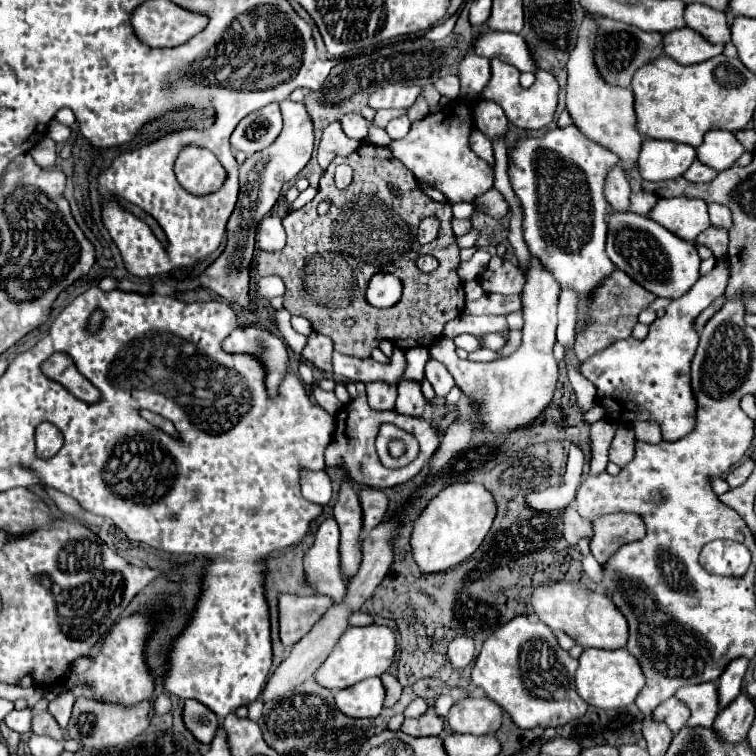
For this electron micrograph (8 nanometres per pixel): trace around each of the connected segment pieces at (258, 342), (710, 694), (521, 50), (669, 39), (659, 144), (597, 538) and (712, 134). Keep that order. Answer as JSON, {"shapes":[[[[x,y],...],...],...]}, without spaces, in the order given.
{"shapes":[[[[257,325],[237,327],[223,343],[223,351],[231,355],[251,355],[265,365],[265,389],[271,397],[279,395],[283,375],[287,375],[287,345],[267,329]]],[[[717,681],[681,687],[675,693],[675,697],[679,697],[679,701],[683,701],[683,705],[687,705],[691,711],[691,717],[687,721],[689,727],[711,727],[713,725],[719,713]]],[[[481,33],[479,39],[473,41],[473,49],[487,59],[501,57],[505,63],[515,65],[519,71],[537,71],[527,43],[517,33]]],[[[689,27],[665,33],[663,45],[665,45],[665,55],[669,55],[681,65],[703,63],[723,53],[723,45],[715,45],[707,41],[705,37],[701,37],[701,33]]],[[[645,139],[639,153],[639,175],[645,181],[665,181],[683,175],[695,161],[695,149],[685,143]]],[[[615,513],[601,517],[593,523],[595,535],[591,541],[591,553],[603,565],[613,557],[613,553],[633,541],[645,537],[645,527],[639,517],[632,513]]],[[[707,131],[703,143],[697,147],[697,159],[715,169],[725,171],[743,153],[743,145],[731,131]]]]}

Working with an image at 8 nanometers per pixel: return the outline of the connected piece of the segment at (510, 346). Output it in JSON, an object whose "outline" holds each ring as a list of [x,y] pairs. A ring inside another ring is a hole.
{"outline":[[[511,330],[507,343],[503,346],[503,349],[499,349],[497,353],[499,353],[501,357],[507,357],[507,355],[511,355],[514,351],[517,350],[521,342],[522,332],[520,330]]]}

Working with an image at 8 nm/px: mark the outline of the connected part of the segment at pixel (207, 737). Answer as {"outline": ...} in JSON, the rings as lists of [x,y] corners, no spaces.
{"outline":[[[185,701],[181,717],[183,717],[185,727],[193,733],[193,737],[199,743],[211,745],[211,741],[215,737],[215,729],[219,727],[219,717],[215,717],[215,713],[211,713],[211,709],[207,709],[199,701]]]}

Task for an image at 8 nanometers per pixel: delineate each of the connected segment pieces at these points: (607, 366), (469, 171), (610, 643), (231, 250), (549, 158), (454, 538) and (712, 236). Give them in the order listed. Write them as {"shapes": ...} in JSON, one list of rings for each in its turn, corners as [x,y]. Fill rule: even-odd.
{"shapes":[[[[725,259],[717,261],[709,275],[703,275],[687,295],[671,301],[667,313],[651,323],[649,335],[643,341],[635,337],[613,343],[611,347],[595,353],[591,361],[581,363],[581,373],[597,387],[597,399],[607,409],[611,419],[611,399],[621,403],[629,417],[621,417],[625,423],[639,419],[659,421],[663,429],[663,439],[677,441],[691,433],[695,427],[695,397],[691,393],[691,359],[695,355],[699,333],[695,329],[695,319],[709,307],[713,299],[725,293],[729,279],[729,265]]],[[[455,101],[421,121],[413,121],[411,131],[403,139],[391,141],[387,147],[417,177],[417,181],[427,181],[427,185],[439,189],[453,205],[461,202],[472,203],[476,197],[493,186],[493,166],[479,159],[469,149],[471,129],[471,105]]],[[[549,581],[537,585],[531,593],[531,605],[535,615],[549,625],[553,631],[563,631],[575,639],[581,647],[599,647],[599,649],[619,649],[627,645],[629,629],[621,611],[605,595],[605,591],[593,591],[581,583],[573,581]]],[[[285,99],[281,103],[281,115],[283,115],[283,131],[275,139],[275,143],[271,143],[267,149],[263,149],[259,153],[253,153],[241,165],[241,173],[239,173],[241,191],[239,191],[239,201],[235,205],[235,211],[227,223],[225,251],[195,279],[197,285],[213,291],[215,295],[219,295],[231,303],[245,307],[245,309],[251,305],[249,273],[251,273],[257,225],[277,203],[283,183],[287,179],[293,179],[307,165],[307,161],[311,159],[311,151],[313,151],[313,121],[307,113],[307,107],[303,103],[293,103],[293,101]]],[[[573,123],[569,127],[555,127],[553,131],[547,131],[547,135],[543,135],[541,139],[517,139],[509,151],[507,173],[523,209],[523,239],[531,255],[537,257],[543,267],[553,273],[561,289],[569,289],[579,295],[575,335],[581,335],[589,325],[591,295],[615,271],[615,265],[611,265],[611,259],[605,253],[607,217],[613,213],[613,209],[607,205],[603,193],[607,173],[611,173],[615,165],[619,165],[619,157],[615,157],[615,153],[611,153],[609,149],[603,149],[603,145],[583,137],[583,133],[579,133]]],[[[453,483],[435,495],[423,513],[417,517],[411,535],[411,549],[417,565],[425,573],[439,573],[453,565],[459,565],[477,551],[485,535],[489,533],[497,515],[497,503],[493,495],[479,483]]],[[[709,227],[709,229],[705,229],[699,237],[697,237],[697,241],[701,243],[701,245],[707,245],[711,251],[713,251],[713,255],[717,257],[717,259],[721,259],[721,257],[725,257],[727,255],[727,229],[723,229],[723,227]]]]}

